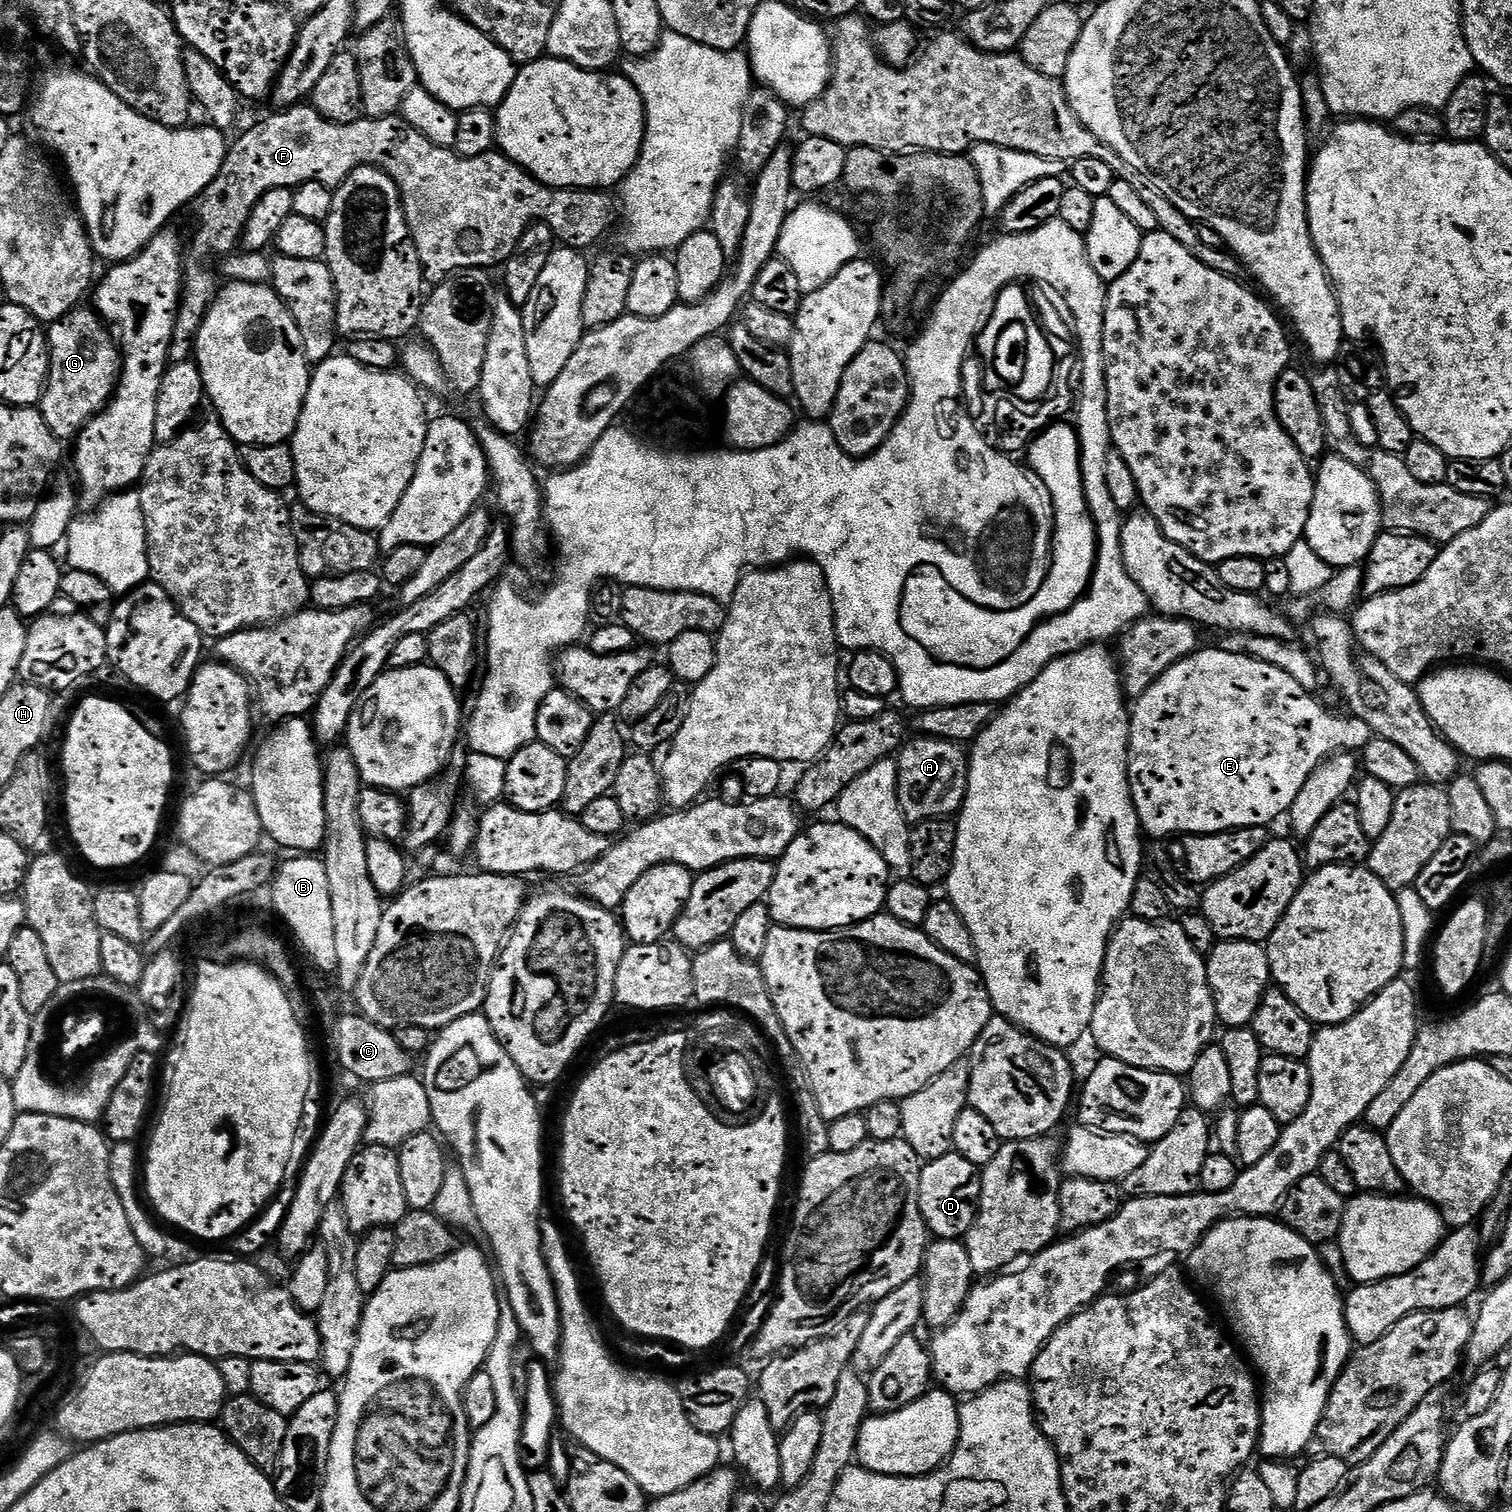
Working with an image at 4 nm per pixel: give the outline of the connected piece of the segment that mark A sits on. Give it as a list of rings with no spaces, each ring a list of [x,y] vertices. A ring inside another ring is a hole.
[[[917,735],[916,740],[909,739],[898,753],[898,802],[909,825],[921,824],[923,820],[942,820],[952,818],[964,806],[964,796],[968,792],[968,758],[965,745],[949,740],[939,740],[929,736]]]

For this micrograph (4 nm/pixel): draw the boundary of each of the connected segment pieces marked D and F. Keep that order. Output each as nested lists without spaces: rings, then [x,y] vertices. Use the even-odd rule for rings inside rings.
[[[954,1150],[942,1158],[927,1161],[920,1169],[918,1202],[924,1225],[933,1237],[942,1240],[960,1240],[967,1237],[980,1206],[981,1169],[966,1162]]]
[[[292,106],[287,110],[276,111],[280,112],[258,121],[253,128],[246,129],[236,141],[231,141],[229,150],[224,155],[224,164],[214,182],[210,182],[210,186],[206,186],[204,193],[194,201],[196,233],[192,236],[192,245],[189,248],[187,245],[186,248],[184,291],[180,293],[180,309],[176,312],[176,326],[168,351],[169,364],[193,359],[196,335],[218,291],[218,276],[214,265],[221,258],[237,251],[238,245],[244,239],[244,227],[253,206],[270,190],[295,190],[299,184],[311,180],[322,182],[322,186],[335,190],[356,168],[374,166],[382,169],[390,174],[390,178],[394,178],[398,186],[404,203],[406,222],[412,240],[416,243],[425,281],[432,286],[441,284],[452,273],[462,272],[465,268],[492,270],[495,264],[507,264],[508,259],[520,247],[522,234],[526,234],[531,224],[546,223],[561,245],[589,250],[588,248],[594,247],[611,230],[612,223],[614,228],[618,220],[617,201],[613,197],[611,200],[607,191],[598,188],[550,188],[541,180],[535,180],[525,168],[515,164],[499,150],[487,152],[478,158],[459,156],[451,148],[443,148],[430,142],[430,138],[414,130],[414,126],[410,126],[410,122],[406,122],[399,115],[383,116],[377,120],[361,118],[349,124],[335,124],[322,118],[322,114],[318,114],[318,110],[311,106]]]

